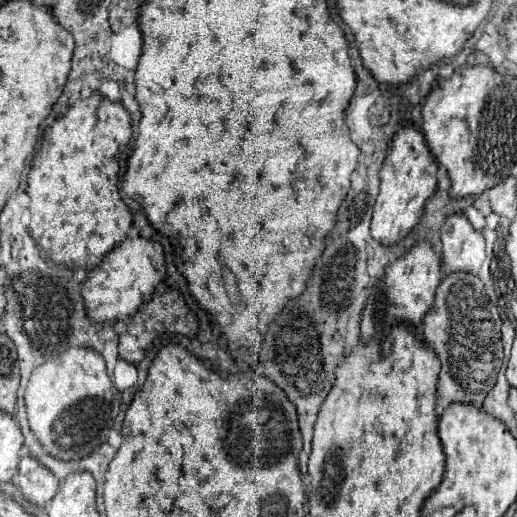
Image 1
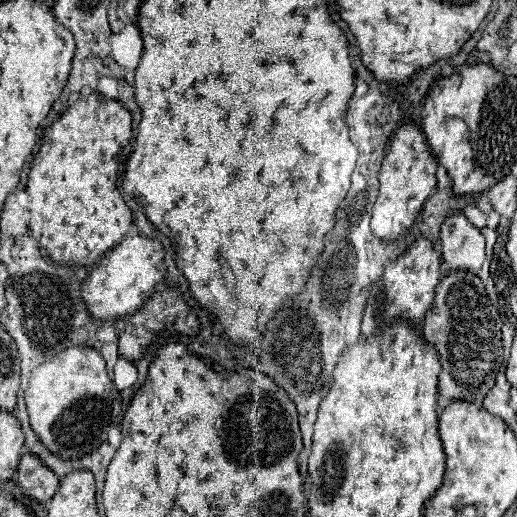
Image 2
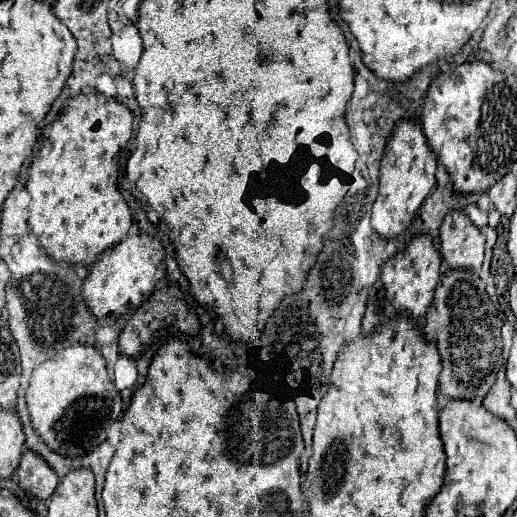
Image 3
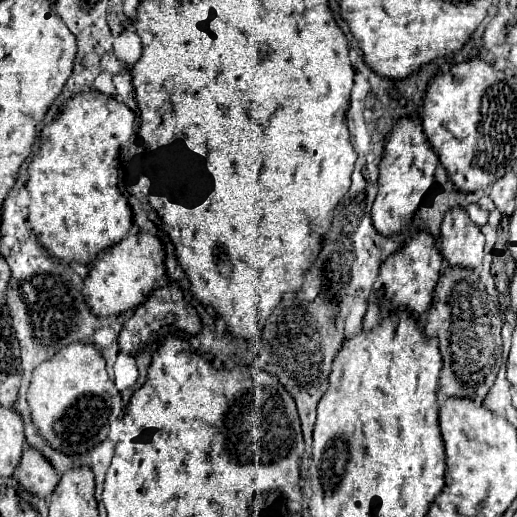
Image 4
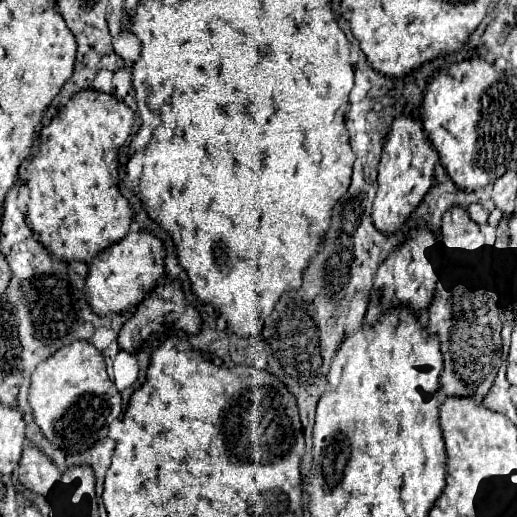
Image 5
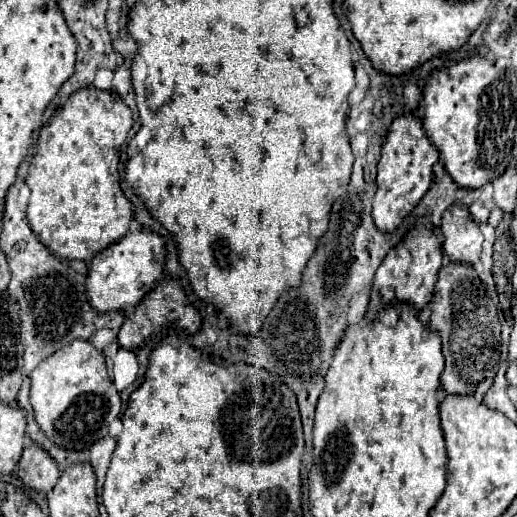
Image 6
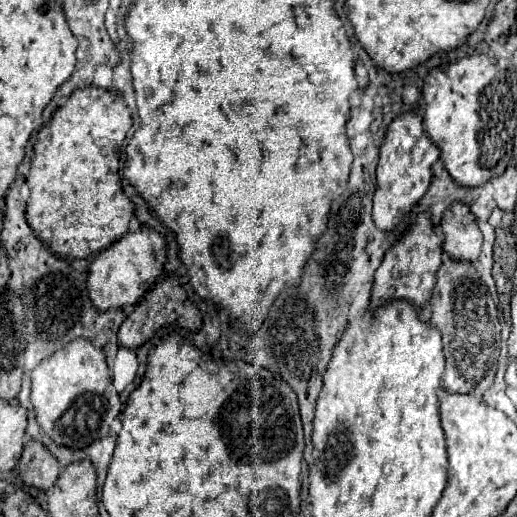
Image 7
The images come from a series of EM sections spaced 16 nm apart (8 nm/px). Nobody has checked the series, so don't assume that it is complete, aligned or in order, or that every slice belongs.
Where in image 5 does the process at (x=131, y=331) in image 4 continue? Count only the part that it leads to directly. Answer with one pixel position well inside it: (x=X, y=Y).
(x=168, y=306)

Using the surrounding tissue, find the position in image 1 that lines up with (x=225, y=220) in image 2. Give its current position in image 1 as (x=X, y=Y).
(x=225, y=220)

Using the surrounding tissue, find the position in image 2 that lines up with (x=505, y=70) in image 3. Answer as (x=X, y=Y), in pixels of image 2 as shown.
(x=505, y=70)

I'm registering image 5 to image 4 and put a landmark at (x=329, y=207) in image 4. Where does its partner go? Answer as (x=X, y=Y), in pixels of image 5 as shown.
(x=329, y=207)

